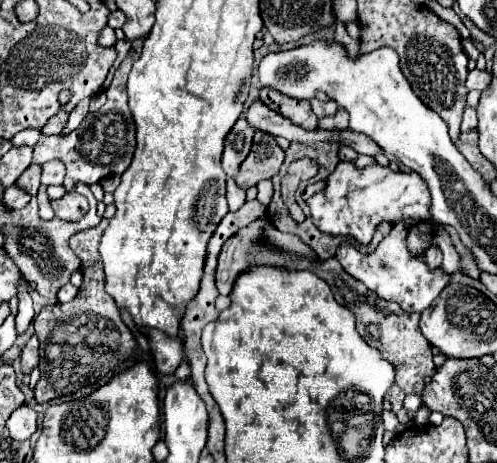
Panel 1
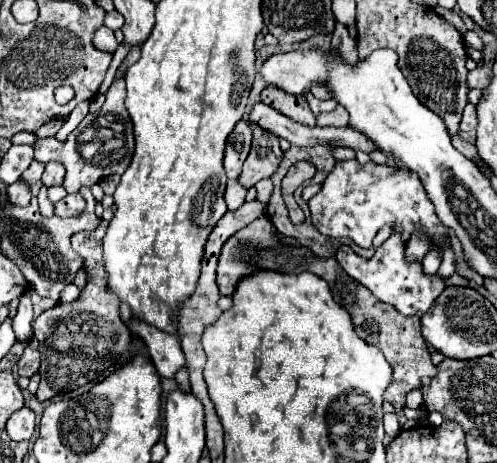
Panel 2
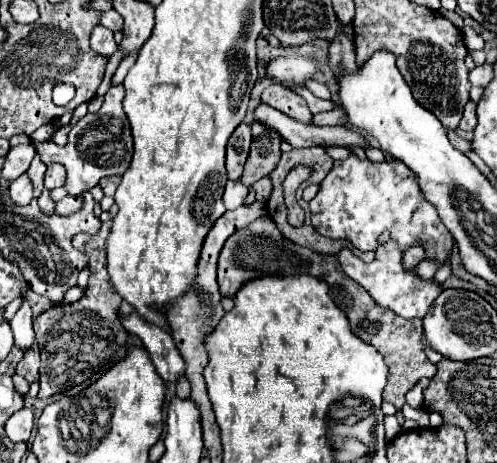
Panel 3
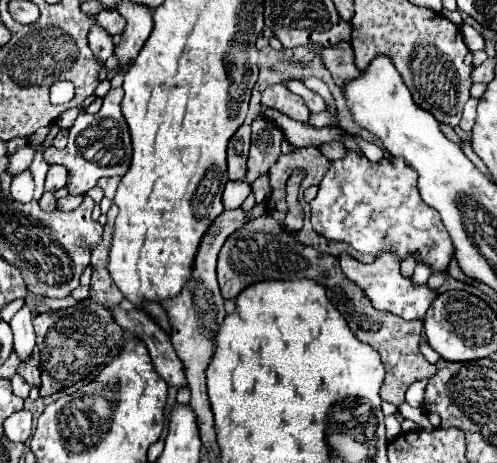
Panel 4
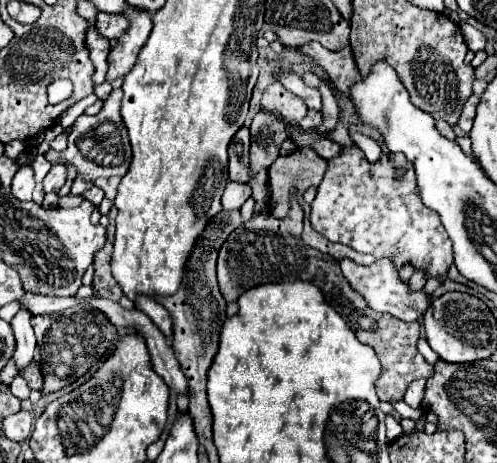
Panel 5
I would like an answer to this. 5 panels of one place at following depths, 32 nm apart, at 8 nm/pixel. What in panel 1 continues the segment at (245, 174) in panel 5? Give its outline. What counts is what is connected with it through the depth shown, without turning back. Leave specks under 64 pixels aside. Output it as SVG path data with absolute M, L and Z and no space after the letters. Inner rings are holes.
M240 118L232 132L226 136L226 146L224 146L224 154L222 154L222 168L228 174L228 178L234 178L242 160L248 156L250 146L252 146L252 136L254 136L254 128Z

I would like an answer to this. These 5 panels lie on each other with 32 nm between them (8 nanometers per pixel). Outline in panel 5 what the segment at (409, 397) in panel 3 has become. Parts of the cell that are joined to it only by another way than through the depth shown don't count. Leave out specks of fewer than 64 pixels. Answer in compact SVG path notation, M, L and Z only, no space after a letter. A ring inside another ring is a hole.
M426 379L416 380L410 384L405 392L404 401L414 409L422 407L426 382Z

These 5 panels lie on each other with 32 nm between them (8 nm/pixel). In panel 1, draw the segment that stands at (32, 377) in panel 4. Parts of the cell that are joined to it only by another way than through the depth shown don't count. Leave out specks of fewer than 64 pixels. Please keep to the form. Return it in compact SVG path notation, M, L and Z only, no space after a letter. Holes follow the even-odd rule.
M32 336L30 342L22 350L22 358L20 358L22 374L30 374L38 366L38 360L40 360L40 356L38 356L38 340L36 340L36 336Z

